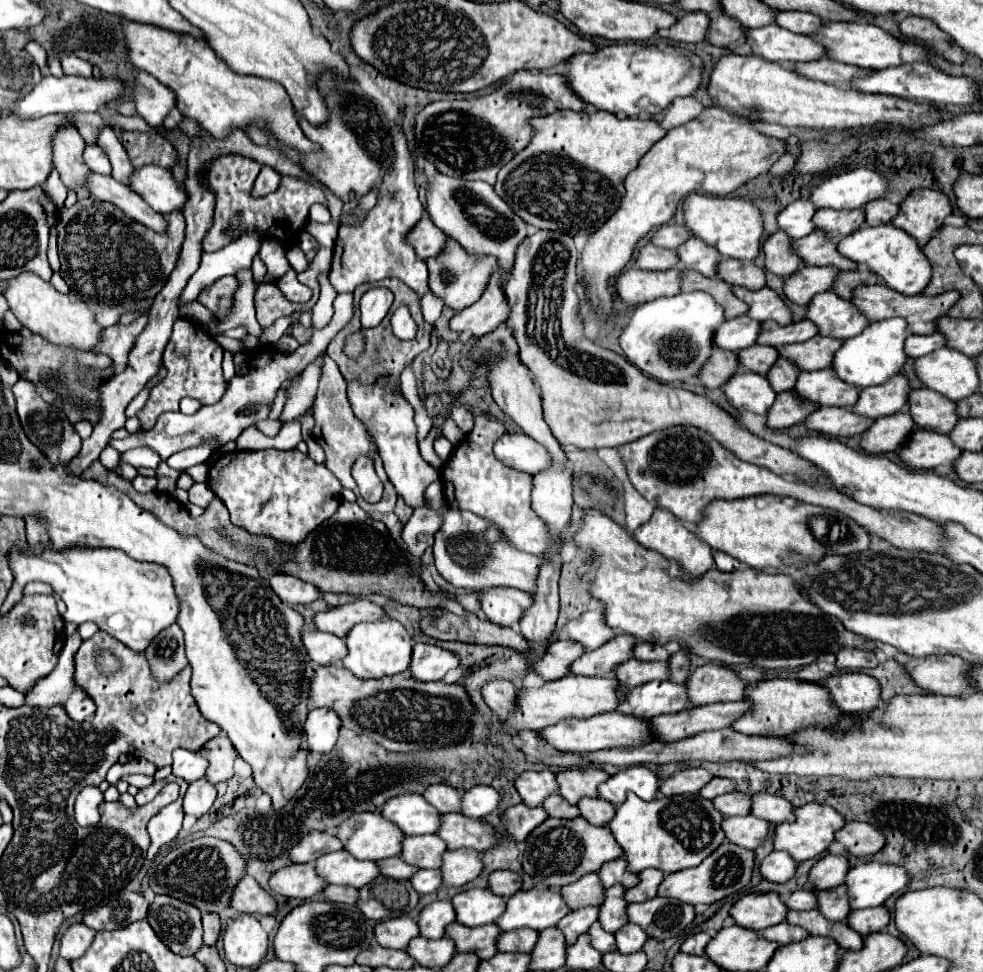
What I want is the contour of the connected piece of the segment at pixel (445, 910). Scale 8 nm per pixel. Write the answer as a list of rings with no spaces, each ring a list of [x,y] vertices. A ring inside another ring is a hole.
[[[438,900],[420,912],[420,934],[424,938],[438,940],[446,934],[446,926],[456,922],[456,912],[450,900]]]

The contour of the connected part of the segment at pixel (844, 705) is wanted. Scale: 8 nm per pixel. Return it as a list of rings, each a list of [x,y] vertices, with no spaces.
[[[842,672],[824,680],[832,704],[846,714],[868,712],[880,702],[880,684],[864,672]]]

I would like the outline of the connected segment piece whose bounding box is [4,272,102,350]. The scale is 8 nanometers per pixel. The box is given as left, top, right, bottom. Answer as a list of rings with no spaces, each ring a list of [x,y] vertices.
[[[22,272],[20,276],[8,280],[4,298],[8,300],[10,312],[20,320],[24,328],[44,336],[46,340],[52,340],[54,344],[68,344],[90,350],[100,340],[102,328],[96,324],[94,312],[84,302],[56,292],[50,282],[40,280],[40,276],[36,276],[34,272]]]

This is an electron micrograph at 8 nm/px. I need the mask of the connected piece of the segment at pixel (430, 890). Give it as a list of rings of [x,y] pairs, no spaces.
[[[420,870],[410,878],[410,882],[420,894],[434,894],[444,884],[440,870]]]

